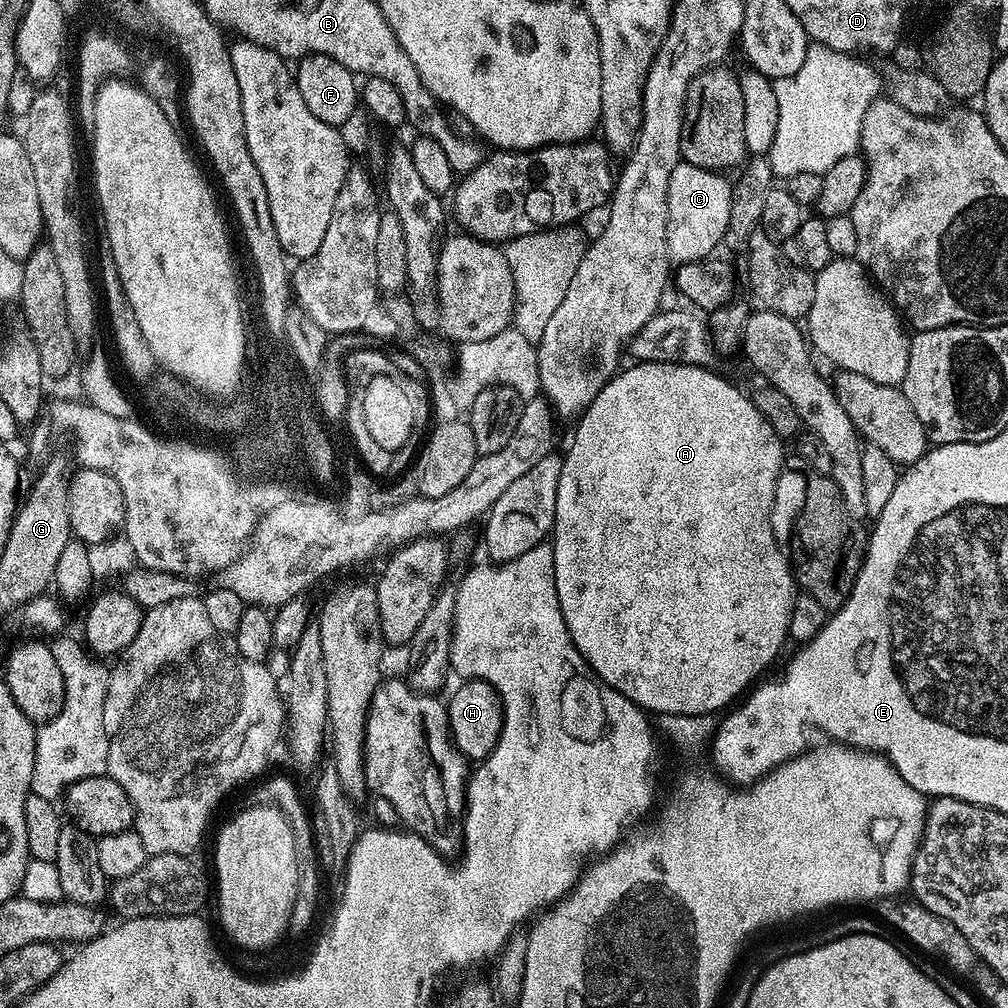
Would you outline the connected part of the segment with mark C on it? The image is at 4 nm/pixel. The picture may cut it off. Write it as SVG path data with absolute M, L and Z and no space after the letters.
M679 163L670 174L666 190L666 238L669 257L678 264L692 263L709 257L727 235L733 185L709 168Z

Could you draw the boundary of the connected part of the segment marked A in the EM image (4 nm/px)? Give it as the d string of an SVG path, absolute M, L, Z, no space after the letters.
M636 362L633 365L624 373L621 371L613 375L592 399L592 405L584 409L578 420L580 432L573 434L572 445L568 452L563 453L564 465L558 478L556 524L550 533L556 593L562 618L566 618L566 630L570 630L570 638L578 654L582 654L602 682L649 713L661 712L665 718L704 718L700 716L716 712L719 708L727 709L733 702L739 701L765 675L763 672L775 662L784 640L789 639L790 610L798 595L798 585L793 565L785 549L775 541L770 526L775 486L780 473L786 468L785 445L751 399L743 396L730 381L715 376L715 371L693 364Z

